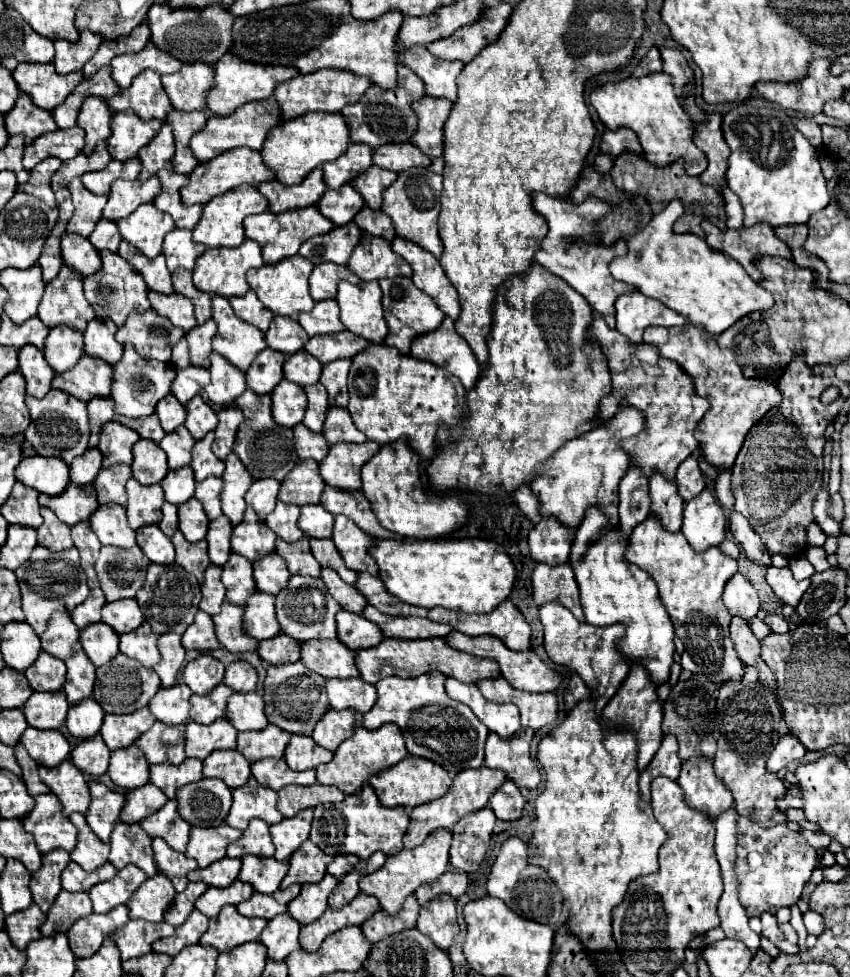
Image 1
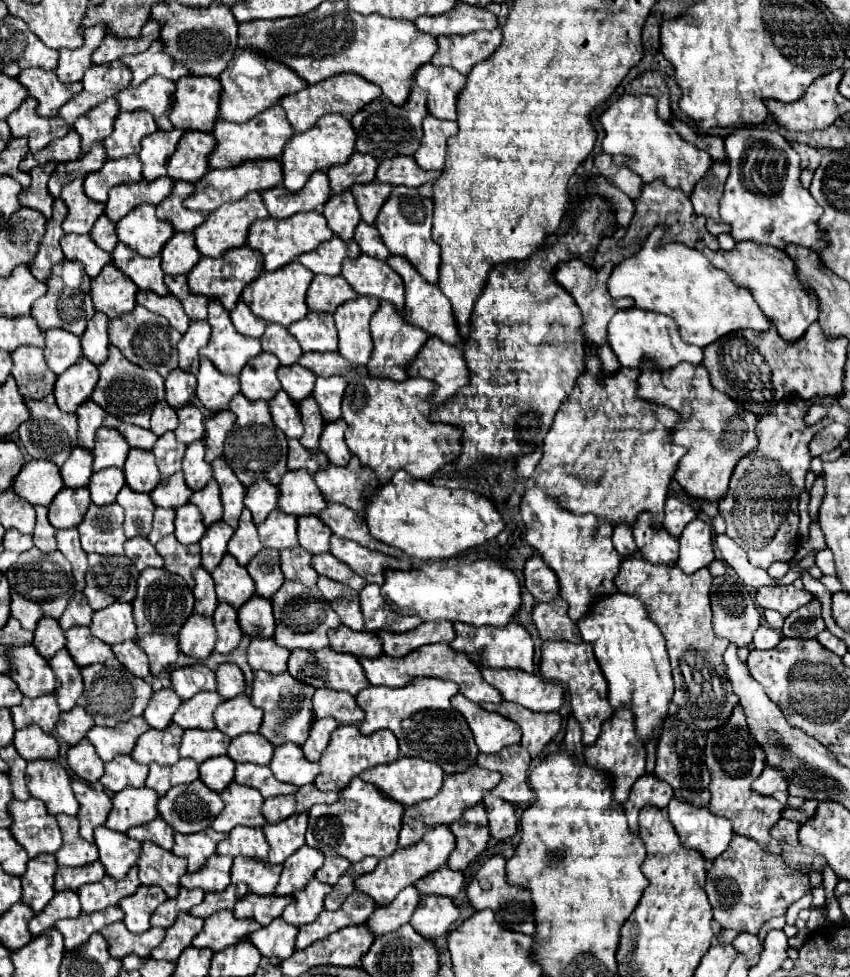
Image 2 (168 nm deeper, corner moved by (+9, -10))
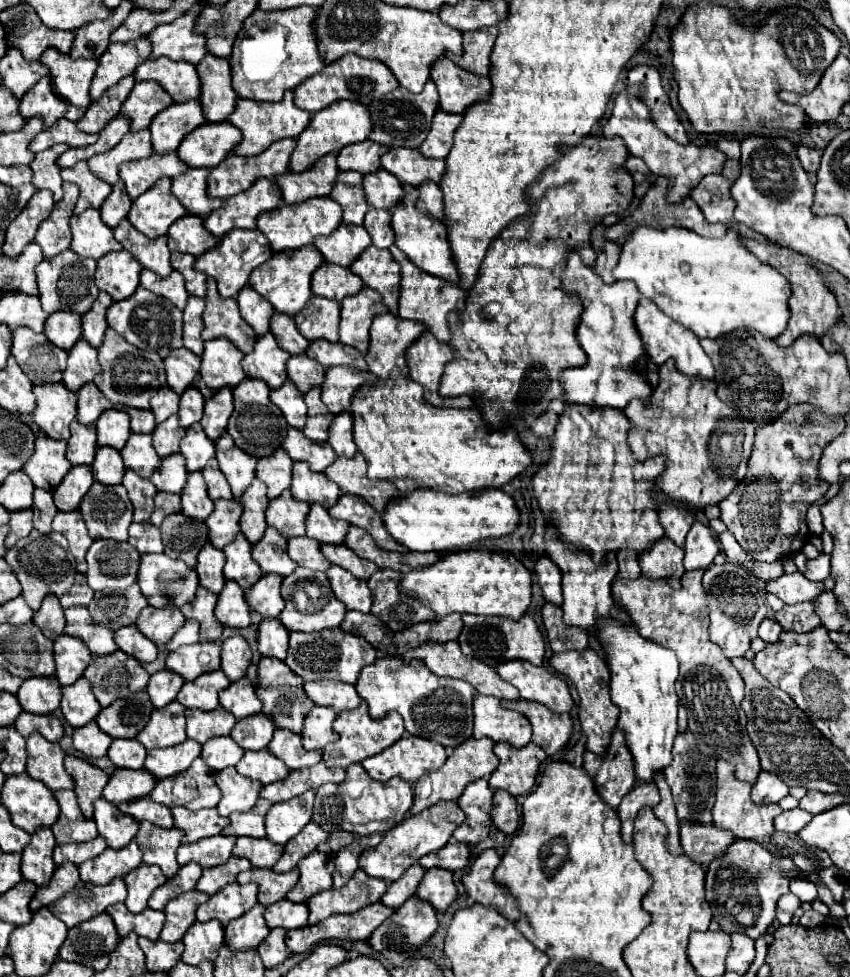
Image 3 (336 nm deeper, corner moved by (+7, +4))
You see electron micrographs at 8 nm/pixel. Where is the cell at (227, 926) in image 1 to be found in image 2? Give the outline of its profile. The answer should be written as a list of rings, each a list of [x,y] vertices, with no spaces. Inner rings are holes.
[[[231,910],[217,912],[205,920],[203,930],[195,936],[195,948],[213,948],[213,952],[221,952],[231,944],[239,944],[251,936],[251,932],[261,926],[255,920],[237,920]]]

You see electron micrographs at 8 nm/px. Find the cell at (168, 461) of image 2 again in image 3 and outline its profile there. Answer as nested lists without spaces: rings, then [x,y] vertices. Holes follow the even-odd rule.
[[[167,418],[165,422],[157,424],[153,430],[153,446],[159,454],[159,458],[167,458],[175,452],[179,452],[179,442],[185,436],[185,430],[179,426],[179,418]]]

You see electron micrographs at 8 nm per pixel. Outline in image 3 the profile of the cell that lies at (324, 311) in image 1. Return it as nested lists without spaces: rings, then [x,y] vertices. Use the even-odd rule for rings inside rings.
[[[313,296],[307,304],[305,310],[301,310],[295,316],[297,330],[307,338],[307,340],[329,340],[337,342],[337,326],[339,326],[339,302]]]

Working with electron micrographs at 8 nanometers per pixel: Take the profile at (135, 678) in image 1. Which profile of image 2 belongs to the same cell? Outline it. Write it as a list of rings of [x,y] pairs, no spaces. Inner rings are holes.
[[[117,658],[105,664],[91,664],[81,670],[85,690],[79,698],[79,706],[83,706],[95,720],[97,726],[115,726],[119,722],[127,722],[133,716],[143,716],[153,690],[147,680],[133,676]]]

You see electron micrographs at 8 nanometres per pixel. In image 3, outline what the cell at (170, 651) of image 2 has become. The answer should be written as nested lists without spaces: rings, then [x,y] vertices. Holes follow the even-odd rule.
[[[147,606],[141,610],[135,626],[151,638],[157,646],[163,646],[171,640],[171,636],[185,624],[185,616],[179,608],[155,608]]]

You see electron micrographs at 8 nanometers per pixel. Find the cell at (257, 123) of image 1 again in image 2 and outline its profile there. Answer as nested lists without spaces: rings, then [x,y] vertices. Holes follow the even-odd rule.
[[[279,104],[267,108],[267,112],[251,118],[249,122],[243,124],[231,124],[225,120],[215,122],[213,136],[217,140],[215,150],[209,154],[209,166],[211,168],[227,168],[231,164],[239,164],[243,160],[265,160],[265,158],[279,158],[283,152],[285,142],[293,136],[295,132],[291,130],[285,112]]]

